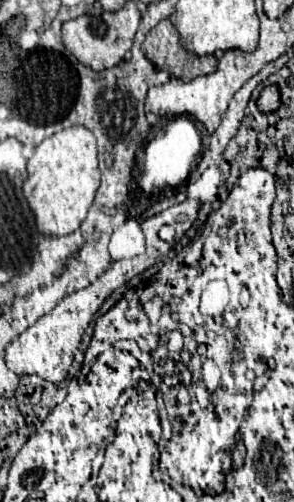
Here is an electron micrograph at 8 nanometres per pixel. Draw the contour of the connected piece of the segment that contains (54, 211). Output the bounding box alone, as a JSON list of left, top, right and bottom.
[23,125,101,237]

